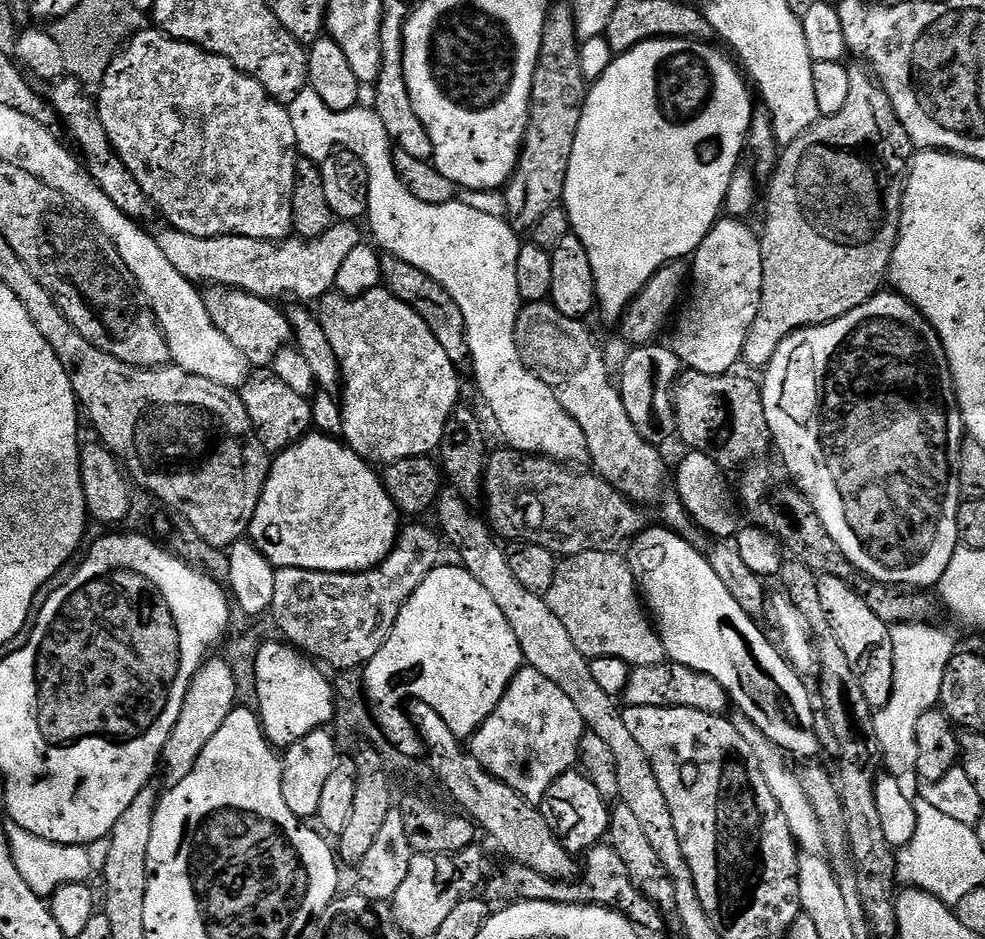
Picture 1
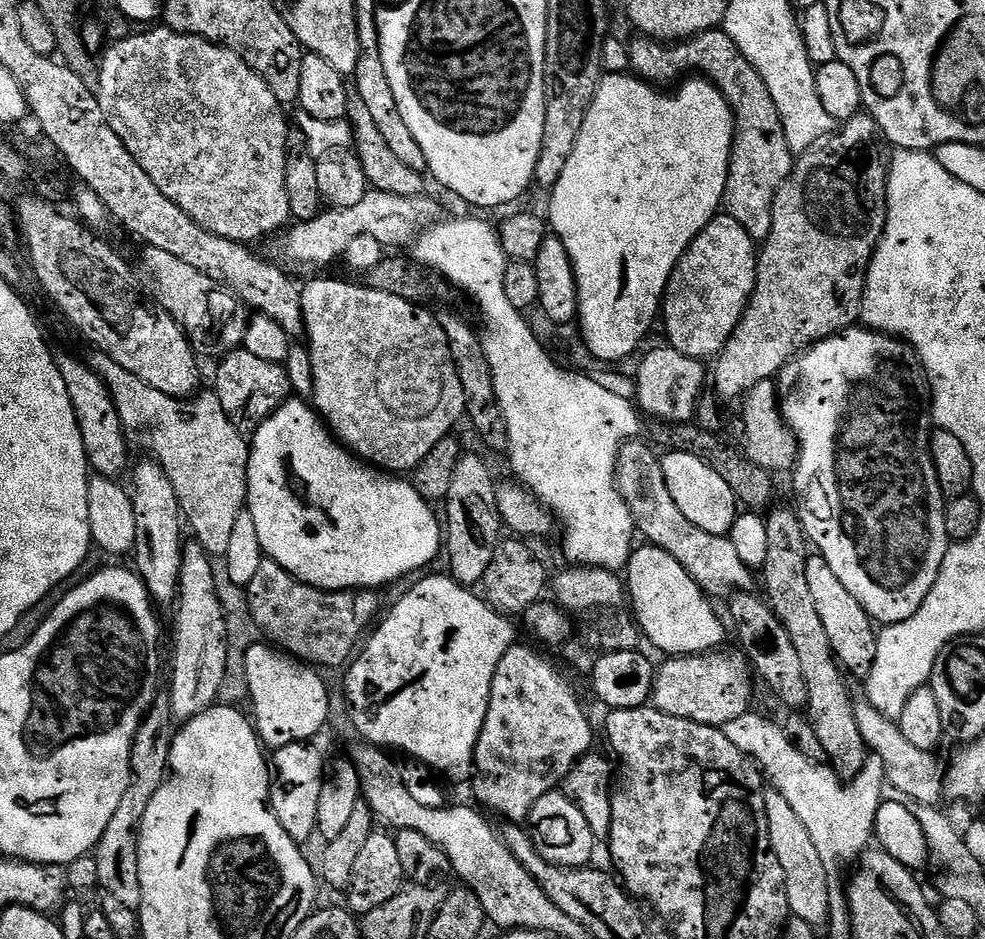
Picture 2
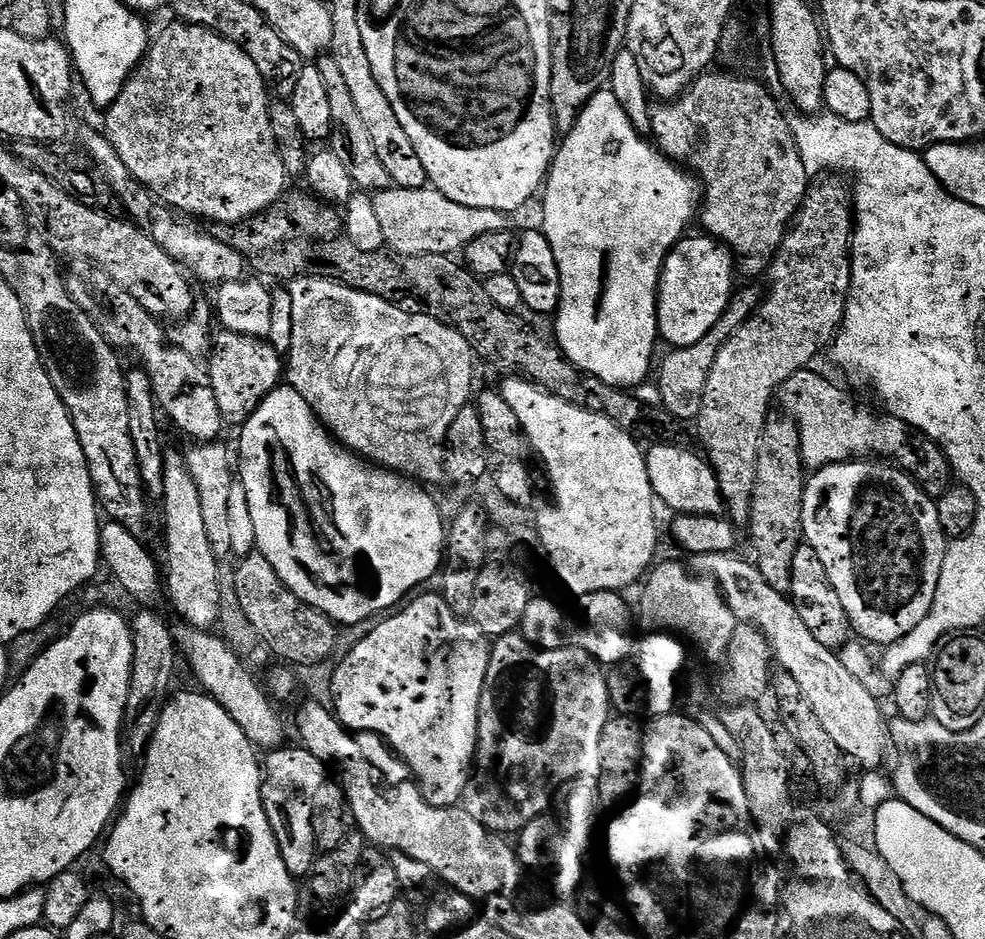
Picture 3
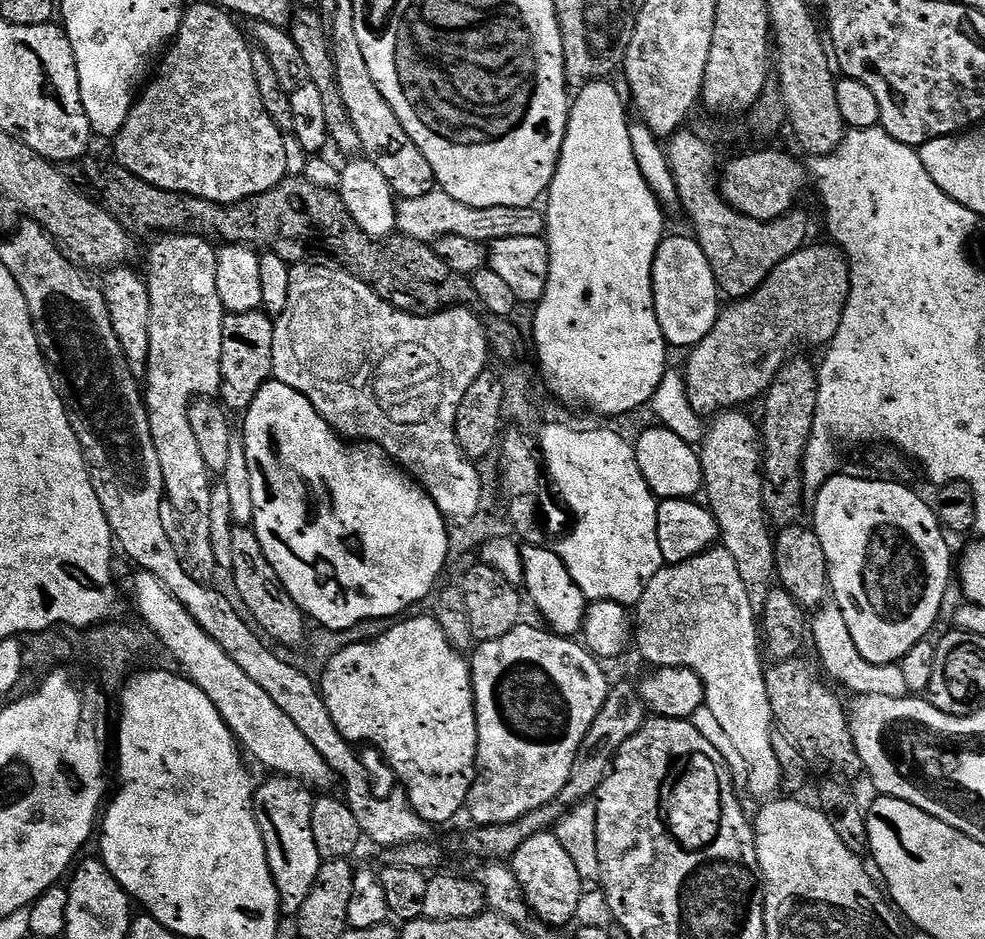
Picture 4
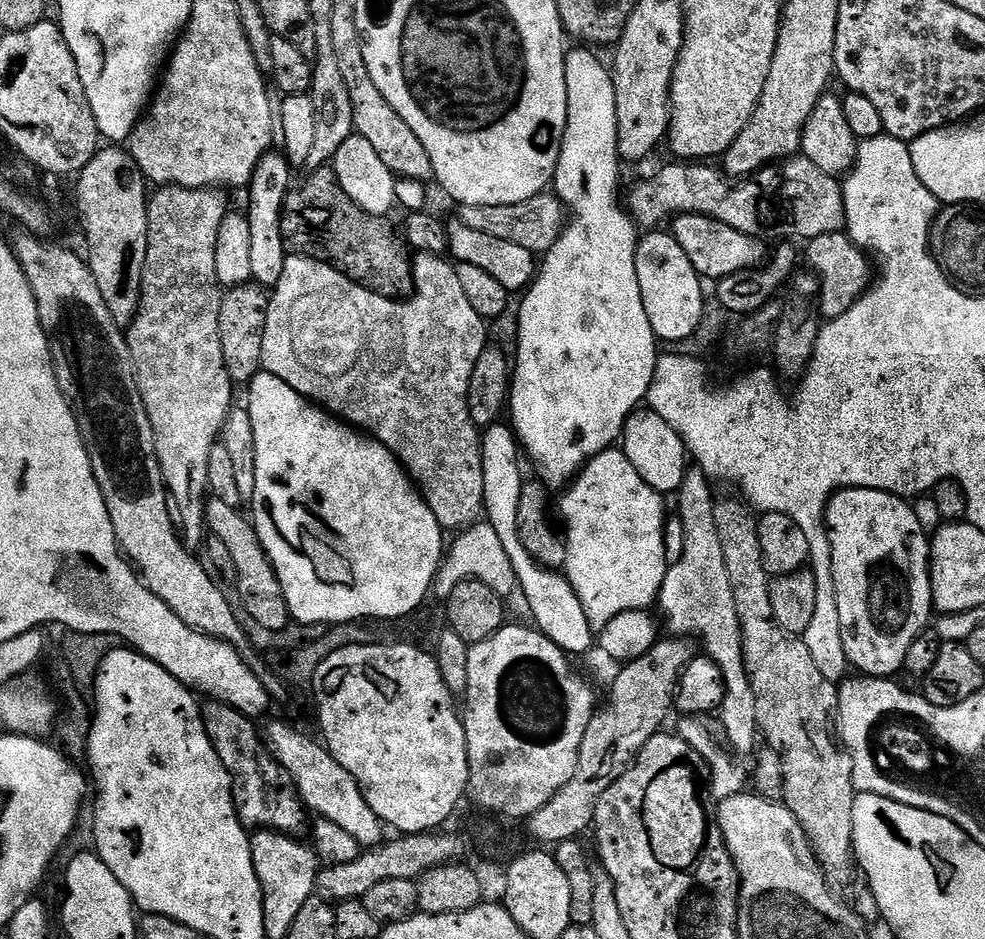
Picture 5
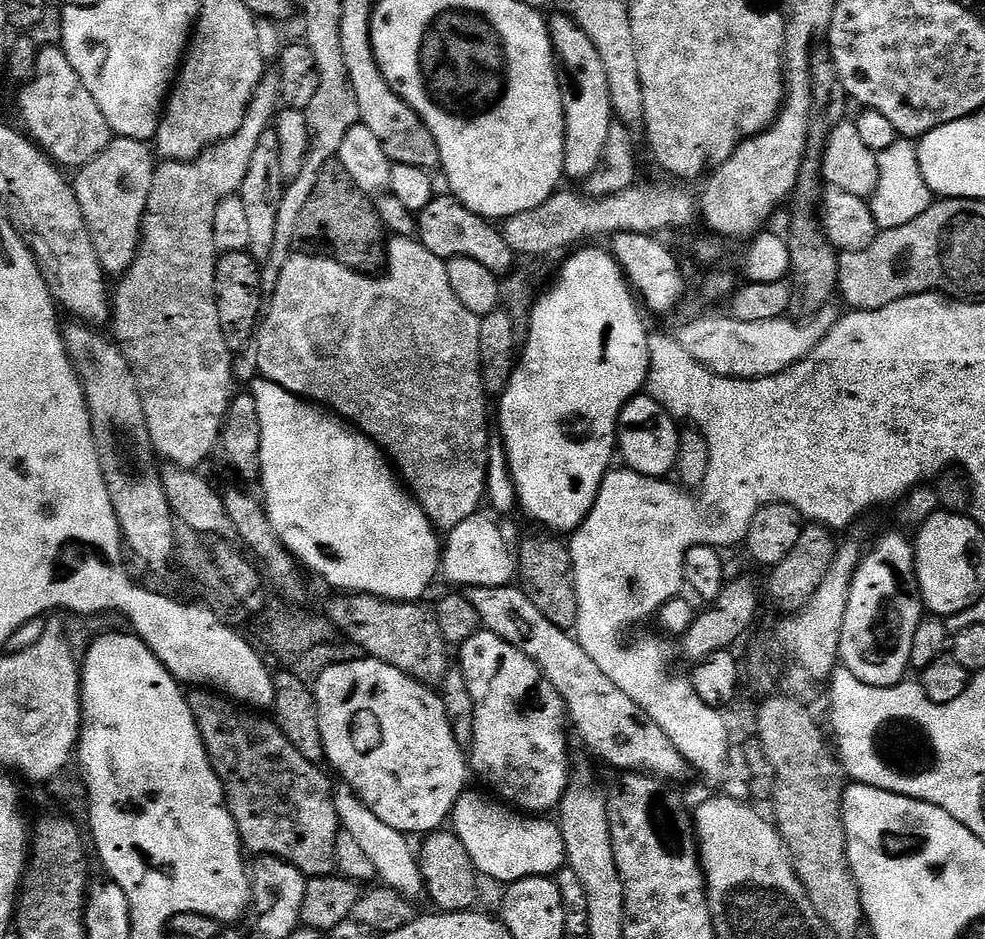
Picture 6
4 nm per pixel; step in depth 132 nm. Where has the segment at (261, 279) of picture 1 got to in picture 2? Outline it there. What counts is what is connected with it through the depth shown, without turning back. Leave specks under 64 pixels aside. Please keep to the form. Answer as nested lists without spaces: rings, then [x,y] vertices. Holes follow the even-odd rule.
[[[369,190],[362,198],[362,202],[355,203],[349,209],[329,207],[312,220],[293,223],[287,231],[275,237],[275,240],[277,239],[275,263],[288,270],[305,268],[306,271],[312,272],[308,274],[316,274],[319,273],[316,272],[319,268],[324,268],[335,260],[339,261],[344,255],[346,246],[350,246],[350,242],[359,236],[378,238],[378,242],[383,244],[385,249],[400,250],[403,244],[411,245],[421,231],[441,215],[439,206],[426,197],[424,194],[399,196]]]

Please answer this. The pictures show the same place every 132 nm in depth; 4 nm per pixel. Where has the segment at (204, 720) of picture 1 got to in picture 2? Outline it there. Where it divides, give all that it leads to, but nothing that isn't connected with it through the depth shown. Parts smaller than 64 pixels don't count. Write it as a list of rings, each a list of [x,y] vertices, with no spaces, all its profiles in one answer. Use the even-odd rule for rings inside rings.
[[[199,542],[184,545],[180,566],[180,586],[176,611],[176,649],[172,652],[172,715],[177,721],[194,719],[213,707],[220,696],[224,675],[228,672],[228,631],[224,611],[220,605],[221,593],[214,582],[214,564],[208,551]]]

